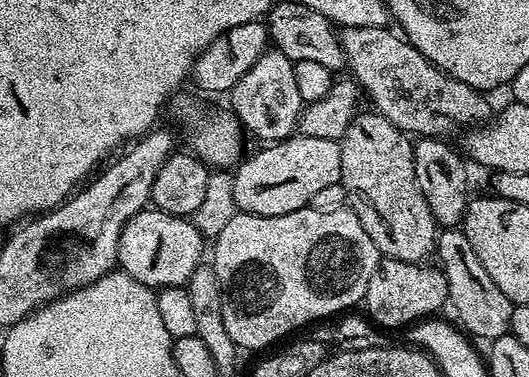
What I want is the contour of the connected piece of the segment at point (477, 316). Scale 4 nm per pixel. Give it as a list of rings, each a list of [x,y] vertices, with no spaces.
[[[447,226],[438,233],[438,256],[438,267],[441,269],[443,277],[447,279],[447,299],[450,307],[455,307],[455,312],[459,315],[458,323],[476,341],[490,342],[508,335],[511,330],[509,318],[513,307],[511,299],[505,294],[501,294],[497,282],[493,282],[493,278],[489,278],[485,266],[481,266],[481,258],[477,258],[473,246],[469,246],[469,238],[465,238],[465,234],[458,227]]]

